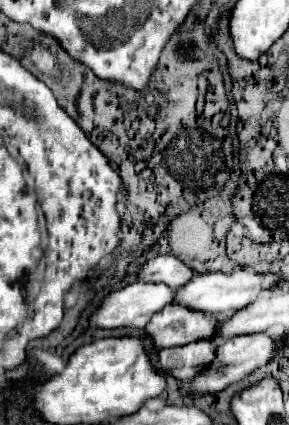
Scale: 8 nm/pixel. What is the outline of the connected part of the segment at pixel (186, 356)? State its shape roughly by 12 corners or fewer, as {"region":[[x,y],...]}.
{"region":[[216,343],[162,349],[162,369],[190,381],[216,357]]}

